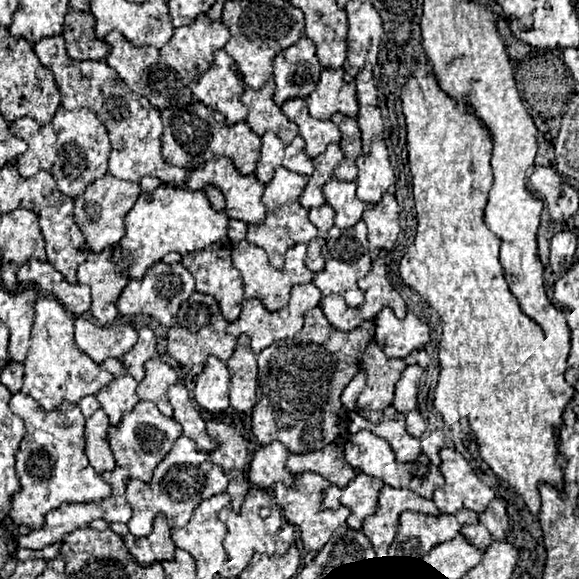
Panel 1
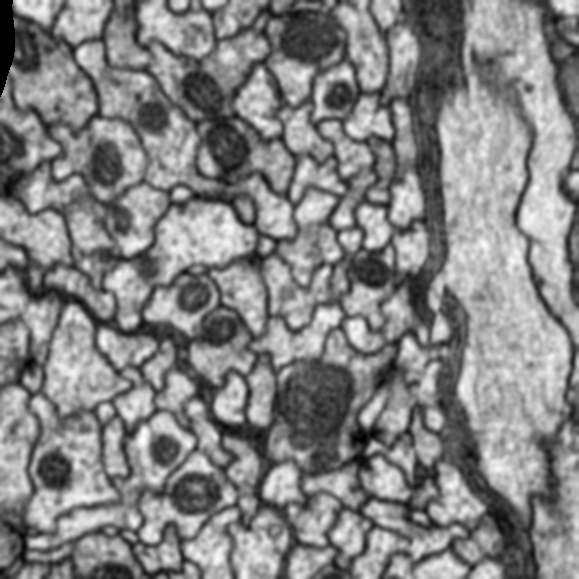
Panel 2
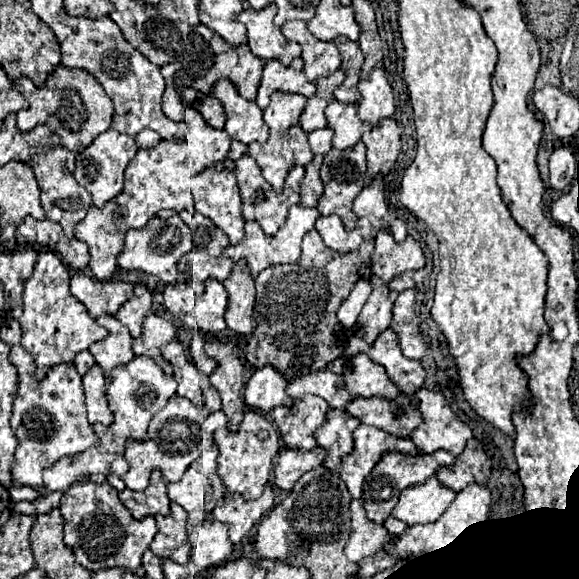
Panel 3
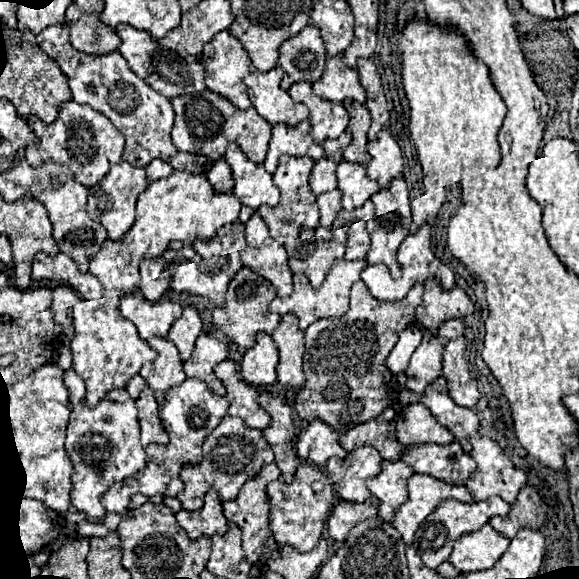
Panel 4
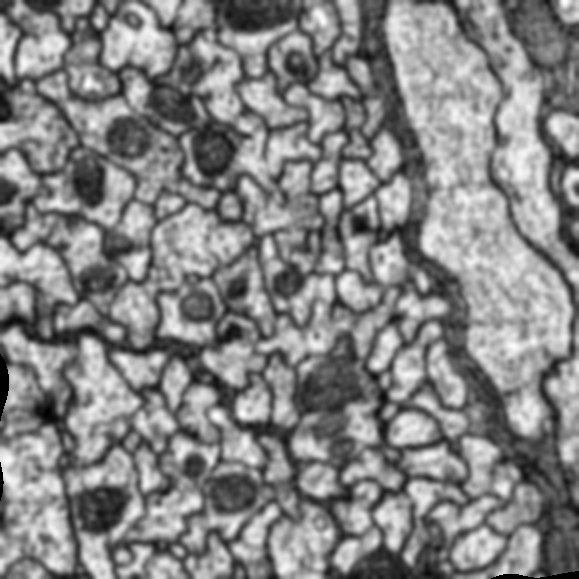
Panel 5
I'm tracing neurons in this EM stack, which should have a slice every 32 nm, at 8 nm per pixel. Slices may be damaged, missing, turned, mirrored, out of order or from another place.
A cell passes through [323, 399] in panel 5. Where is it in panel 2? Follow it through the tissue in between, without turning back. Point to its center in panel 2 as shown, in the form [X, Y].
[316, 422]

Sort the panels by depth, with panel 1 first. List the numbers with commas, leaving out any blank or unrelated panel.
1, 2, 3, 4, 5

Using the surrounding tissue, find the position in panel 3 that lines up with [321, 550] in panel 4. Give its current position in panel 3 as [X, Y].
[265, 499]

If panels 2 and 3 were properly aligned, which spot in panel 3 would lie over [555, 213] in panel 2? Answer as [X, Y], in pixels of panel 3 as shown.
[521, 133]

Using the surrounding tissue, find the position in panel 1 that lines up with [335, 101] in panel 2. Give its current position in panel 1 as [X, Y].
[298, 81]

